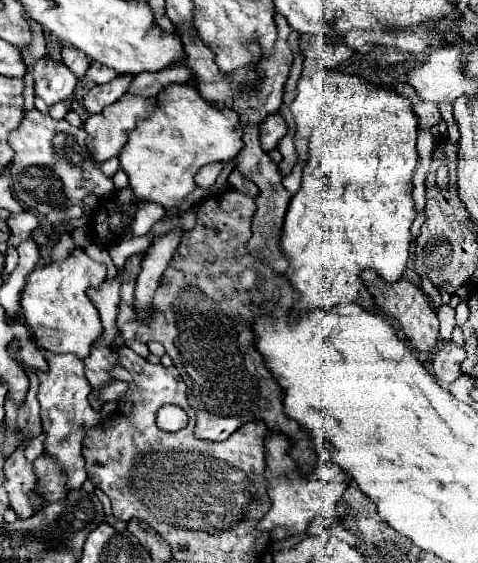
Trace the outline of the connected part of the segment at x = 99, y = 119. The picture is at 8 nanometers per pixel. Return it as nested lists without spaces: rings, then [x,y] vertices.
[[[124,94],[118,102],[106,106],[102,112],[88,116],[84,130],[88,134],[88,150],[96,162],[114,158],[124,148],[126,136],[136,128],[136,120],[146,116],[156,106],[156,98],[142,98]]]

